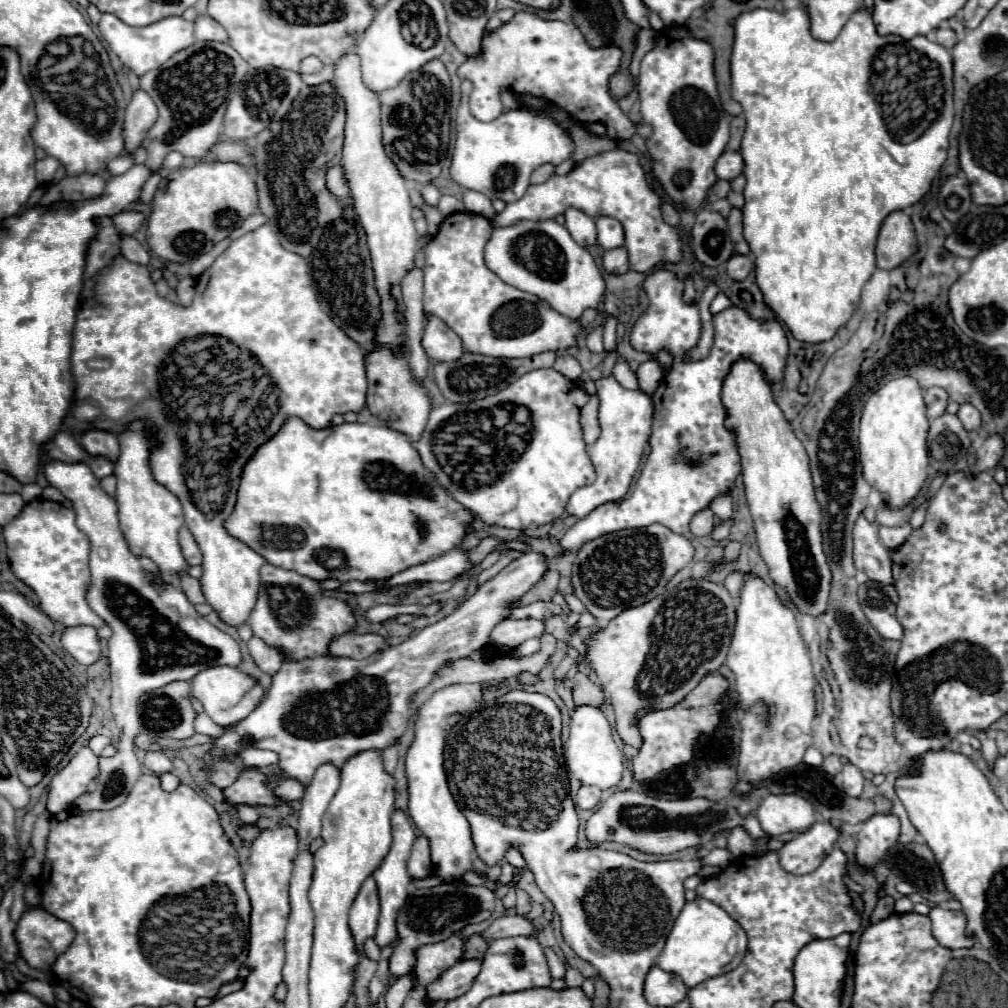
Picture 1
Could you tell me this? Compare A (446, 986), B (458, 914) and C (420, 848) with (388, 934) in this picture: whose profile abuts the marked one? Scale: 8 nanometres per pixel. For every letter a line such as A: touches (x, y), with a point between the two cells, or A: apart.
A: apart
B: touches (397, 916)
C: touches (408, 858)

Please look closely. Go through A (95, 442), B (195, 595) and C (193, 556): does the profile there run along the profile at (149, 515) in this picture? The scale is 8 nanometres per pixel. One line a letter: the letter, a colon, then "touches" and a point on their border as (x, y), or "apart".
A: touches (119, 449)
B: touches (180, 577)
C: touches (180, 546)

